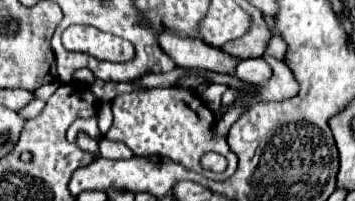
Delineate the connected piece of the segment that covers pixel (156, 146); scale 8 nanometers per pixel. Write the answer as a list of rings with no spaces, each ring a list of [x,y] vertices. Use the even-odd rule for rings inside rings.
[[[172,86],[172,88],[154,88],[134,94],[120,94],[112,100],[112,112],[114,112],[114,124],[106,136],[114,142],[124,142],[136,156],[164,152],[162,156],[168,156],[174,162],[182,162],[188,170],[204,174],[206,178],[212,180],[226,180],[236,172],[238,164],[236,154],[228,148],[226,137],[212,134],[214,114],[204,106],[202,100],[194,96],[192,90],[180,90]],[[206,152],[222,154],[228,160],[226,170],[220,174],[204,170],[200,158]]]

